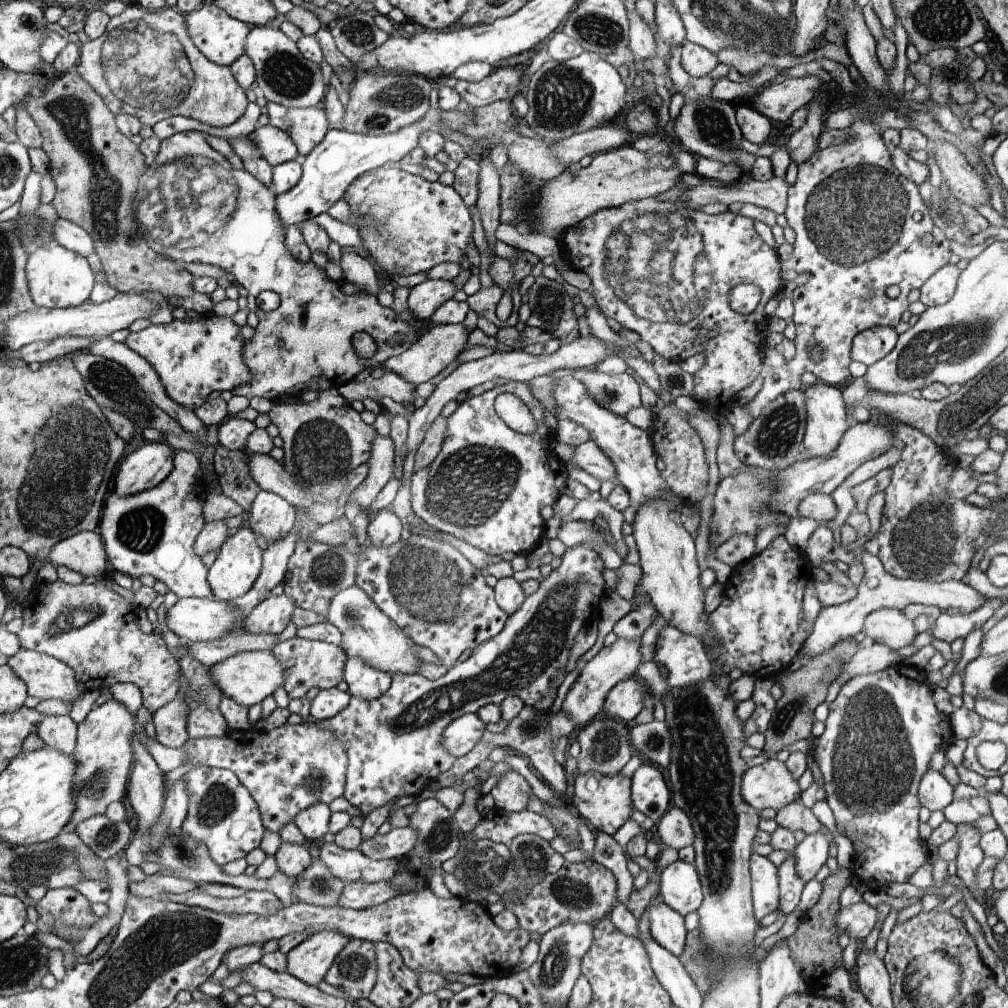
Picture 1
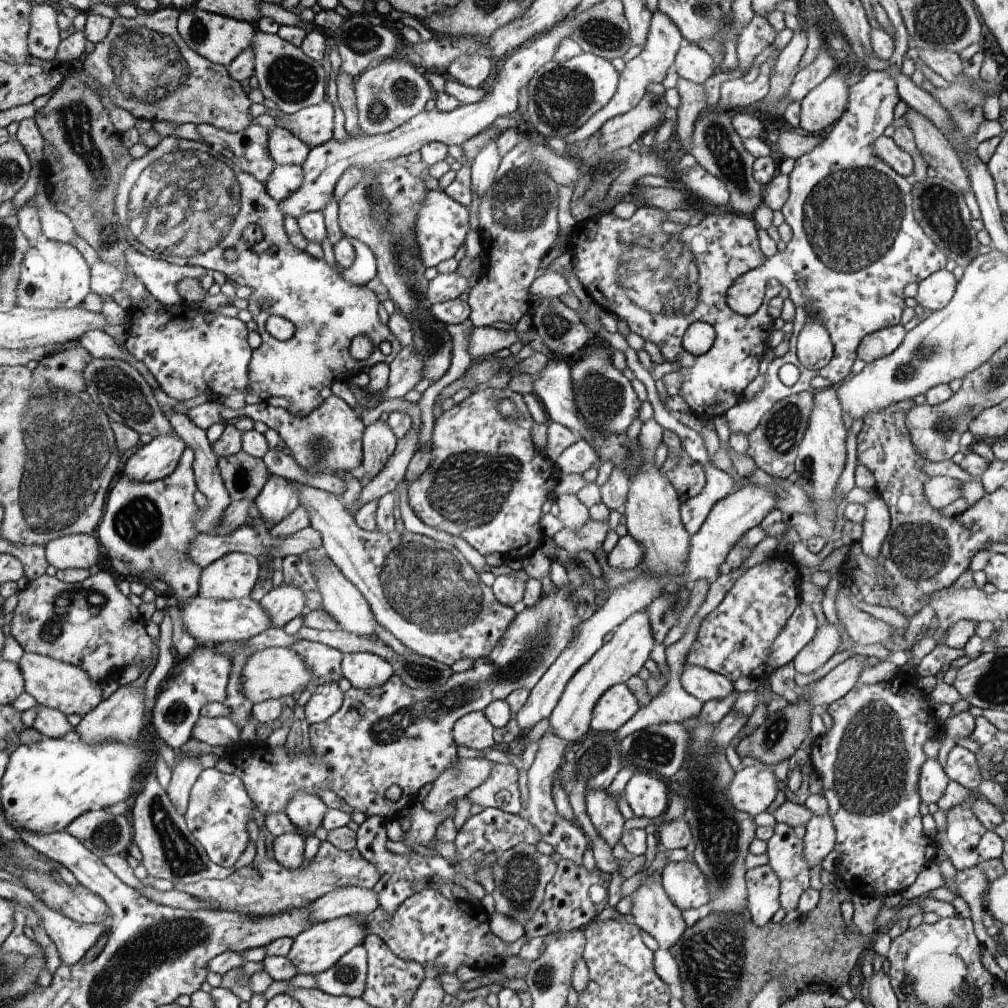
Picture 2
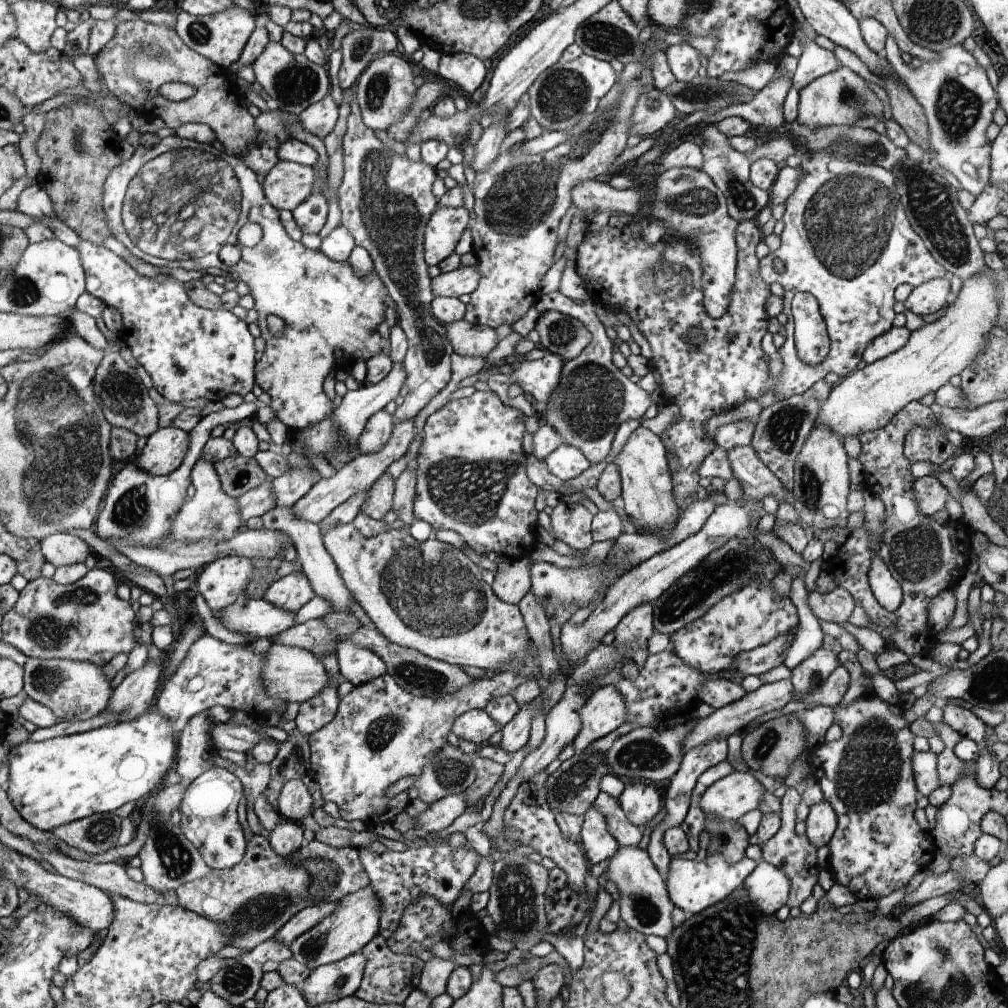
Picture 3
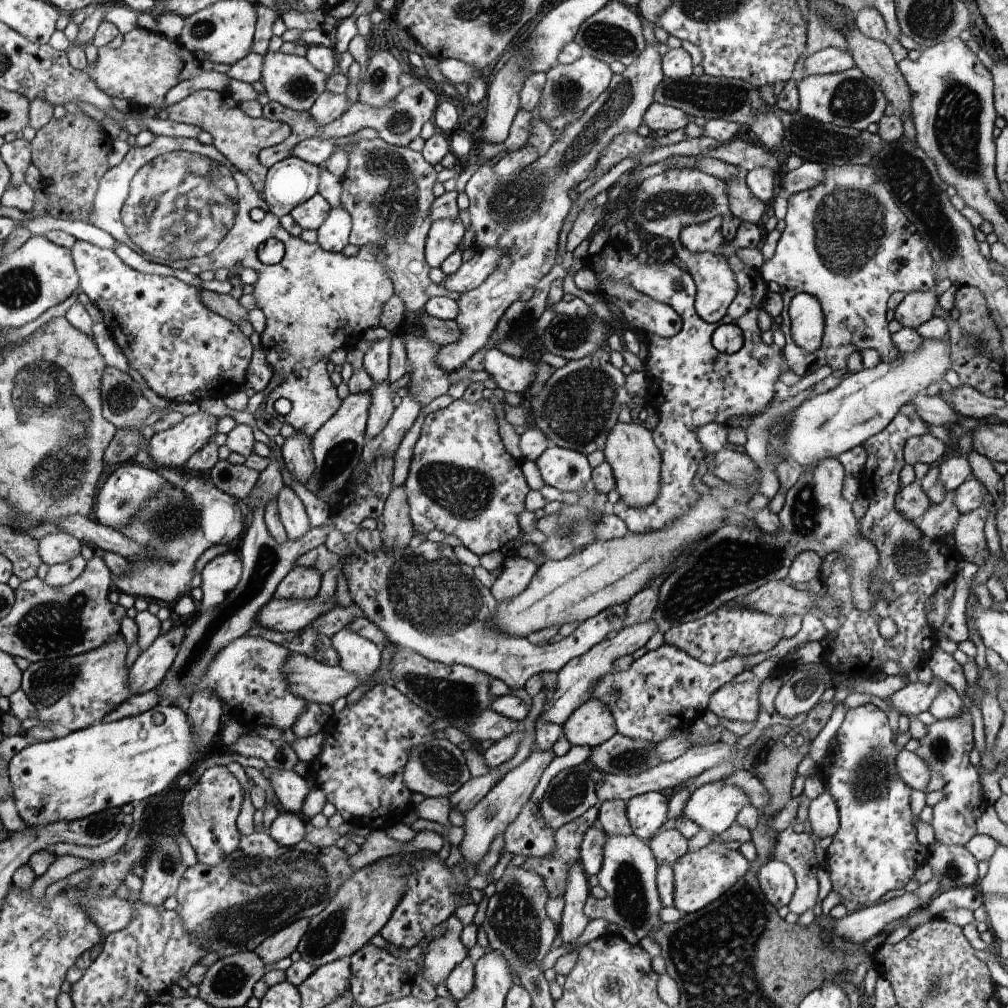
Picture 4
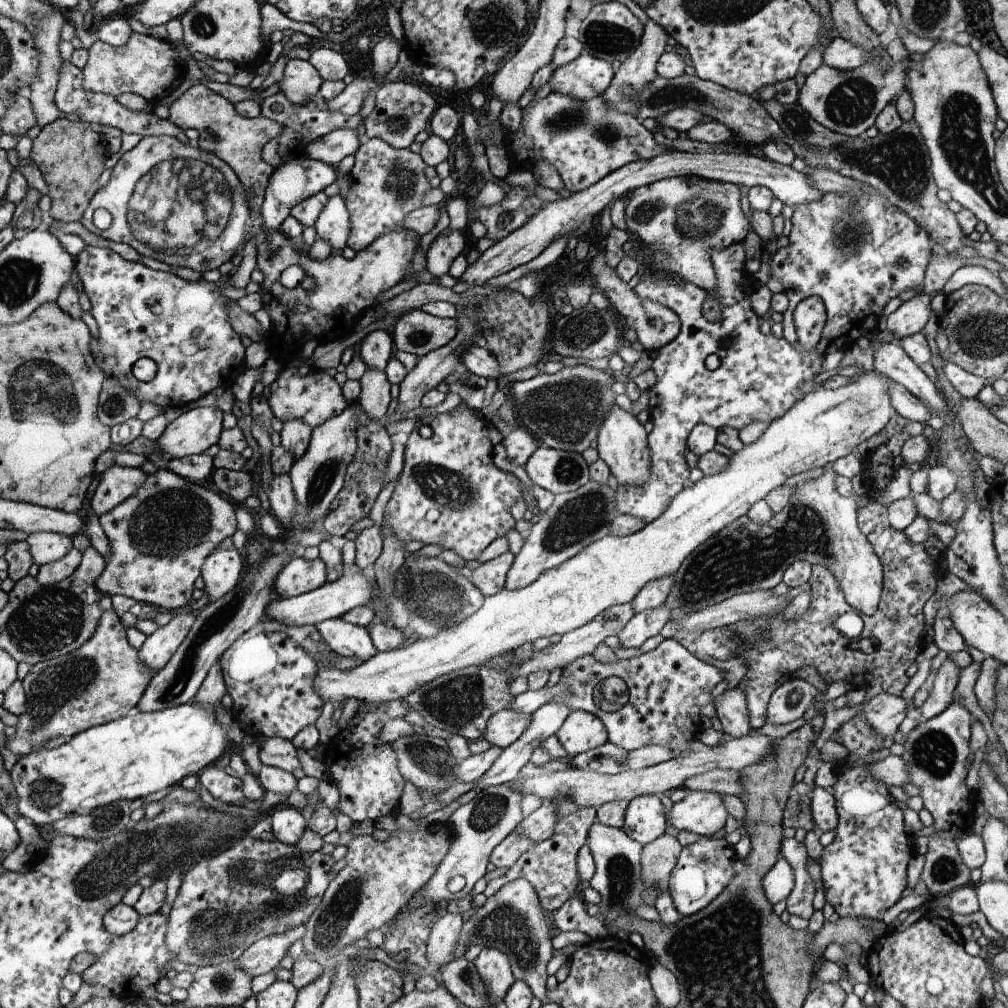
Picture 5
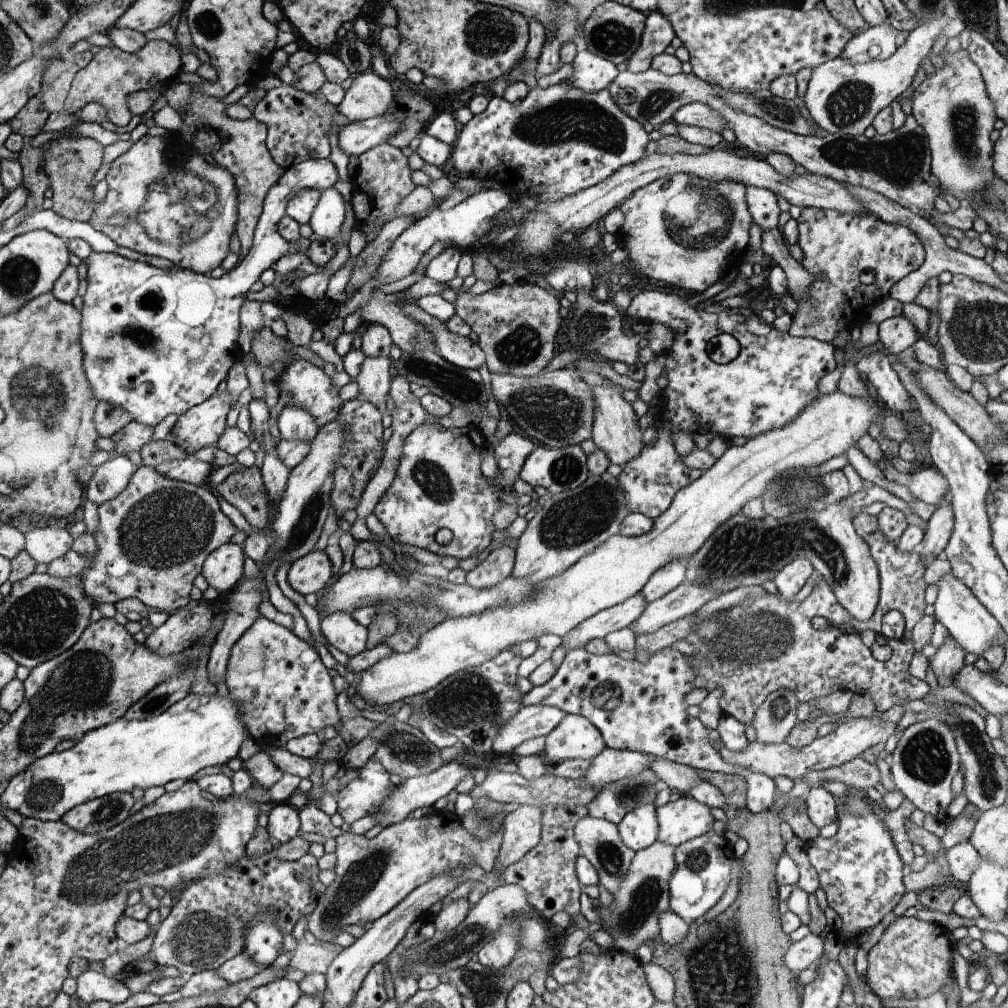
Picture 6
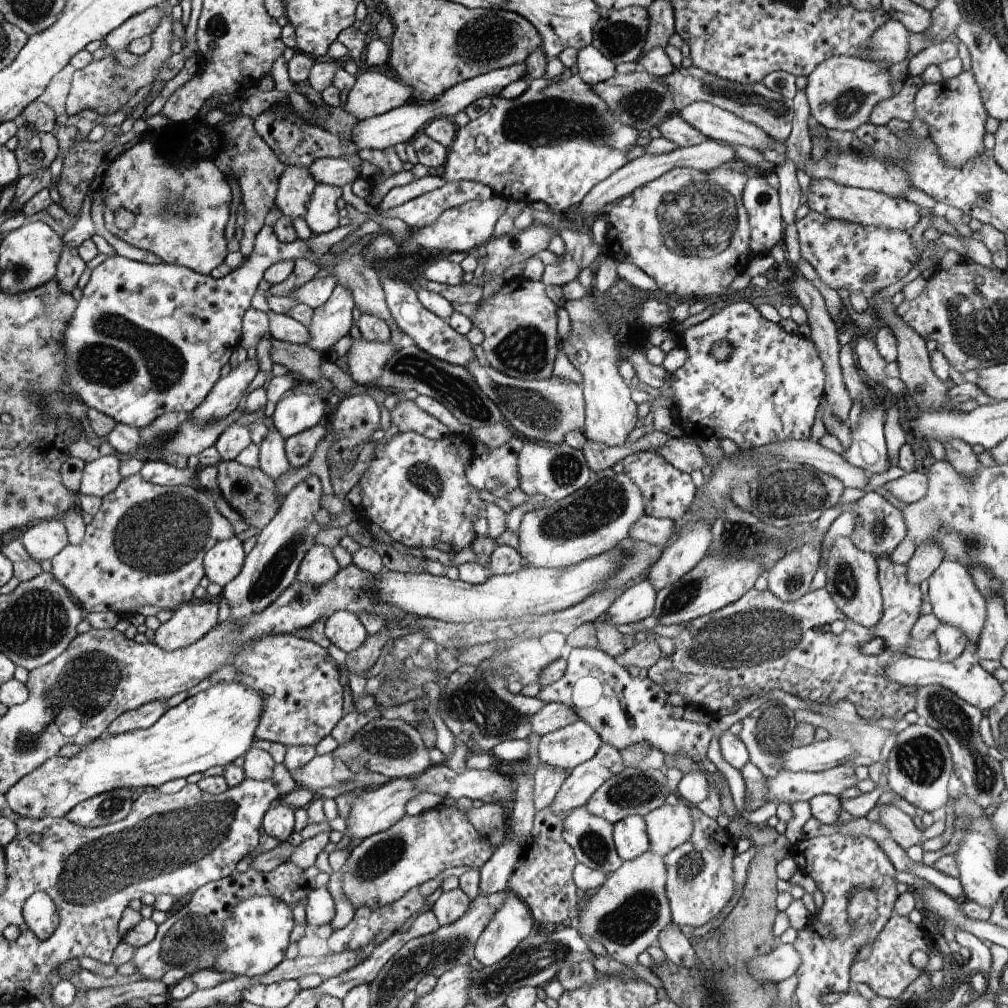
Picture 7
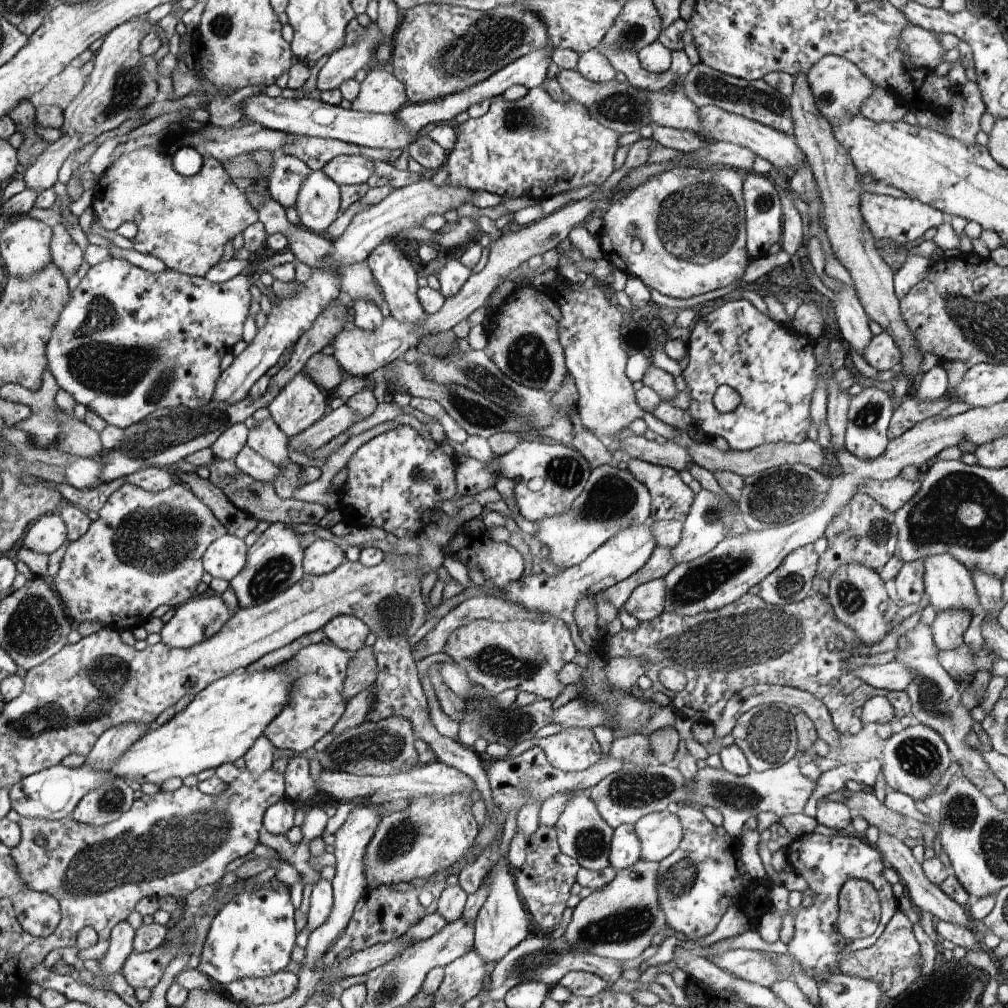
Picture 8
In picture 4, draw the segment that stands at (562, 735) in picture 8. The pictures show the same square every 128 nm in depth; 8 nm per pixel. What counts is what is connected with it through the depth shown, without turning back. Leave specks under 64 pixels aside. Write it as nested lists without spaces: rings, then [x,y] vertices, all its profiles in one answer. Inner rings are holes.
[[[598,698],[588,699],[562,725],[563,735],[572,746],[594,748],[610,740],[618,732],[611,707]]]

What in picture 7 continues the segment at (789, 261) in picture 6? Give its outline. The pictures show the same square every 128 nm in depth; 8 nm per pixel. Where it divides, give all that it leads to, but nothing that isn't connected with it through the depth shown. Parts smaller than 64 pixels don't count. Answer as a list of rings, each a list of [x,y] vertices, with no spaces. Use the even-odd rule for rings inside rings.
[[[796,276],[792,284],[792,294],[796,297],[797,302],[804,306],[806,314],[808,315],[808,324],[811,328],[811,340],[816,344],[816,350],[824,362],[824,372],[826,372],[825,378],[825,395],[828,397],[829,411],[837,416],[839,420],[846,423],[850,408],[853,404],[846,385],[844,384],[841,364],[839,361],[840,344],[838,344],[838,331],[830,313],[826,309],[824,304],[824,298],[818,289],[807,279],[804,280],[804,276]]]

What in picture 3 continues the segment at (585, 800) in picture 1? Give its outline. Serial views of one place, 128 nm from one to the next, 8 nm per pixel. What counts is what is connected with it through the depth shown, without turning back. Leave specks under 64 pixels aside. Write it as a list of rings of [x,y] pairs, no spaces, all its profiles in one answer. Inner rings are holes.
[[[590,806],[584,815],[580,842],[590,865],[594,865],[612,857],[618,850],[619,840],[611,834],[607,816],[602,811]]]

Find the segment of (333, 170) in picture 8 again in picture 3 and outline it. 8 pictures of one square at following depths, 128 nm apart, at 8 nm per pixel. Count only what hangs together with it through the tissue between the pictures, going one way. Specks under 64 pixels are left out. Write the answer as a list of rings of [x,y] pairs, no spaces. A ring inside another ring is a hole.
[[[278,161],[262,182],[268,202],[279,212],[293,211],[311,196],[315,167],[290,161]],[[82,239],[76,246],[87,267],[88,294],[99,298],[106,307],[114,308],[122,316],[119,338],[130,348],[134,358],[150,374],[153,387],[170,402],[191,403],[196,398],[221,401],[228,394],[244,396],[254,386],[254,338],[248,332],[245,320],[236,317],[232,311],[210,310],[196,306],[187,294],[184,283],[176,280],[158,282],[140,276],[130,264],[104,245]]]

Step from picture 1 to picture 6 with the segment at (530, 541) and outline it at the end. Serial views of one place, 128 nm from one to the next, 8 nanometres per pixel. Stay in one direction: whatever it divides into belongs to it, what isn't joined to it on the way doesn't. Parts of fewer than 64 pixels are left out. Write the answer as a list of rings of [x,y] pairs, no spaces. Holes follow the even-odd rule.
[[[438,423],[432,426],[422,424],[408,435],[402,448],[400,464],[396,468],[395,479],[373,511],[395,543],[410,544],[440,556],[454,556],[459,560],[479,556],[492,544],[492,534],[496,530],[494,514],[503,505],[500,497],[504,492],[501,489],[504,482],[492,486],[480,472],[483,436],[481,429],[475,424],[445,428]],[[442,528],[448,528],[452,532],[450,544],[436,542],[434,535]]]

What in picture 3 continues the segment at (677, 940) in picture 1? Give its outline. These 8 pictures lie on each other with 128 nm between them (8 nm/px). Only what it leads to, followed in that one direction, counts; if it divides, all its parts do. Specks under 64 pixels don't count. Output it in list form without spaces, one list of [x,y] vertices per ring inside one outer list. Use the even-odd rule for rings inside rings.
[[[621,846],[620,850],[609,859],[605,872],[608,874],[607,880],[612,880],[618,886],[620,892],[618,906],[622,920],[629,928],[640,931],[640,934],[646,937],[649,934],[662,938],[670,937],[675,932],[672,920],[675,903],[671,901],[670,892],[667,890],[666,878],[655,865],[648,851],[640,847]]]

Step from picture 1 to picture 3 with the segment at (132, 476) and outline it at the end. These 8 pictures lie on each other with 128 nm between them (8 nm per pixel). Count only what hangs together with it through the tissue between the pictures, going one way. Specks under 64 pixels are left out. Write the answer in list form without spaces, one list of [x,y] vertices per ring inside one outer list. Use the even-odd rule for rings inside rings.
[[[173,425],[159,427],[147,438],[137,465],[148,474],[168,476],[186,460],[190,446],[191,434],[188,431]]]

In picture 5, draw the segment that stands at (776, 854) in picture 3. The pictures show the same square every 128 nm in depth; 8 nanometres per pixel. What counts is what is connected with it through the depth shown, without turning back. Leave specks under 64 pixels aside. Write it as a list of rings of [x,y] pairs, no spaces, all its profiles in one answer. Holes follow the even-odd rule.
[[[794,836],[784,838],[780,856],[792,866],[795,882],[790,896],[786,898],[785,910],[791,915],[798,915],[809,920],[815,911],[813,898],[816,887],[806,867],[809,858],[806,854],[806,846]]]

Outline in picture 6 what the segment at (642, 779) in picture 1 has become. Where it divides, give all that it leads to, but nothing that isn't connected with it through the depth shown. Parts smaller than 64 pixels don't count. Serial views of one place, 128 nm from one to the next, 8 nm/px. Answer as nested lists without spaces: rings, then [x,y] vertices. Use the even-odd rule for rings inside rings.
[[[652,802],[636,806],[617,824],[623,842],[636,853],[654,844],[658,838],[656,806]]]

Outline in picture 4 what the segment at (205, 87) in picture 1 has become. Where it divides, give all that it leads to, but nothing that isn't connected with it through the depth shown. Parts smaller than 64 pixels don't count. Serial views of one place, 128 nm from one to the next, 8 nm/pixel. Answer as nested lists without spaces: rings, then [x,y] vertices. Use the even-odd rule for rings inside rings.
[[[137,25],[129,32],[120,36],[119,41],[114,45],[104,45],[97,49],[98,58],[96,58],[96,62],[92,66],[87,65],[86,71],[91,76],[92,81],[98,83],[97,85],[101,91],[105,91],[114,98],[126,98],[138,110],[158,112],[158,109],[164,109],[168,114],[168,120],[204,129],[208,134],[212,135],[213,145],[216,147],[216,150],[219,150],[227,159],[230,159],[232,164],[244,176],[248,176],[250,182],[254,184],[256,192],[262,196],[268,169],[264,168],[258,161],[258,153],[264,148],[274,146],[288,138],[288,135],[291,133],[291,126],[288,126],[288,123],[271,121],[262,117],[254,120],[254,118],[246,116],[238,108],[238,101],[232,98],[227,89],[225,91],[215,91],[212,89],[198,90],[198,92],[190,94],[190,96],[176,104],[172,104],[172,106],[164,106],[166,92],[173,86],[176,86],[176,84],[180,84],[180,82],[187,79],[178,78],[178,74],[184,70],[184,66],[188,62],[194,62],[194,56],[190,54],[187,48],[182,48],[178,41],[168,42],[168,38],[158,32],[150,31]]]

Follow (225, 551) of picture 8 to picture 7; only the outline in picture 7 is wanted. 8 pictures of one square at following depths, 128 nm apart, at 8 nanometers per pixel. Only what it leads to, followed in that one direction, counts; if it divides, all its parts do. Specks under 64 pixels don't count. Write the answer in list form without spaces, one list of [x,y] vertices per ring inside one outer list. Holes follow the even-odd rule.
[[[236,536],[212,546],[210,552],[207,553],[208,580],[224,588],[242,572],[242,564],[246,564],[244,558],[246,554],[242,550],[242,542]]]

